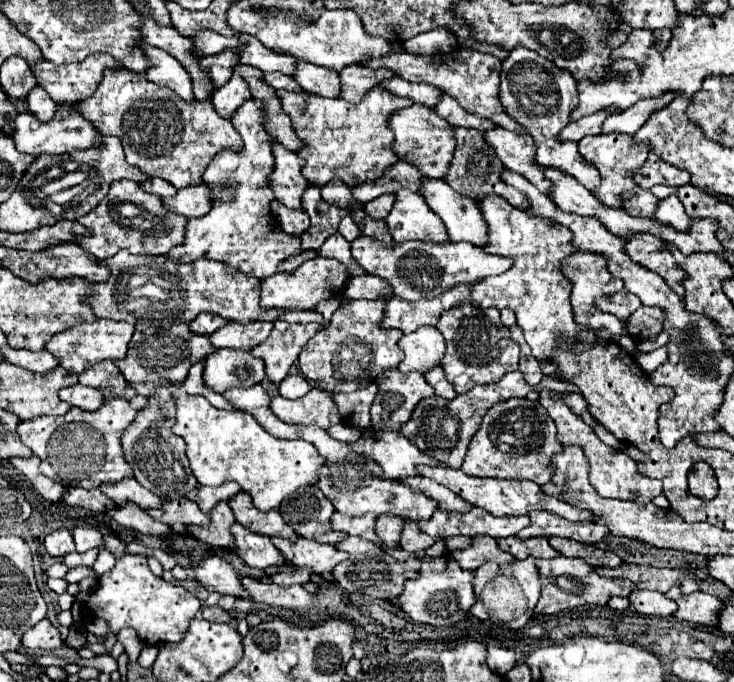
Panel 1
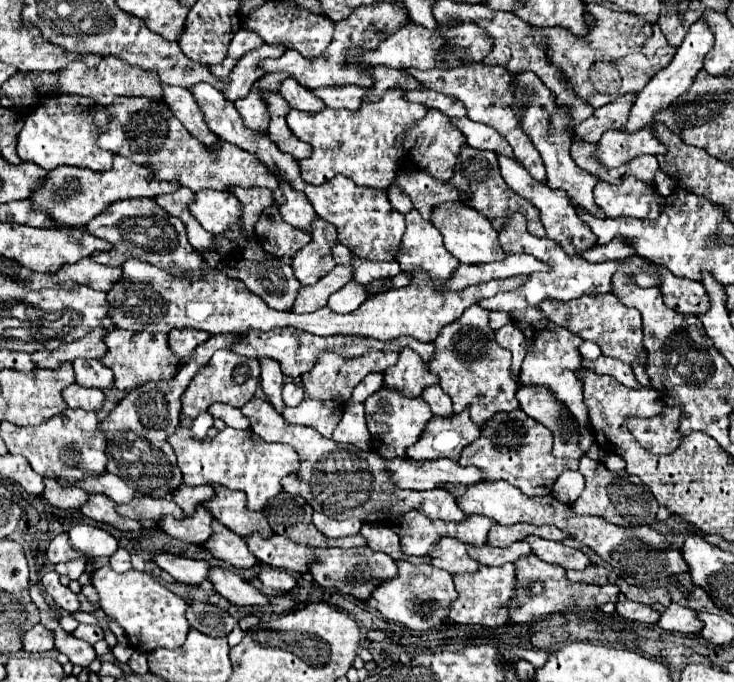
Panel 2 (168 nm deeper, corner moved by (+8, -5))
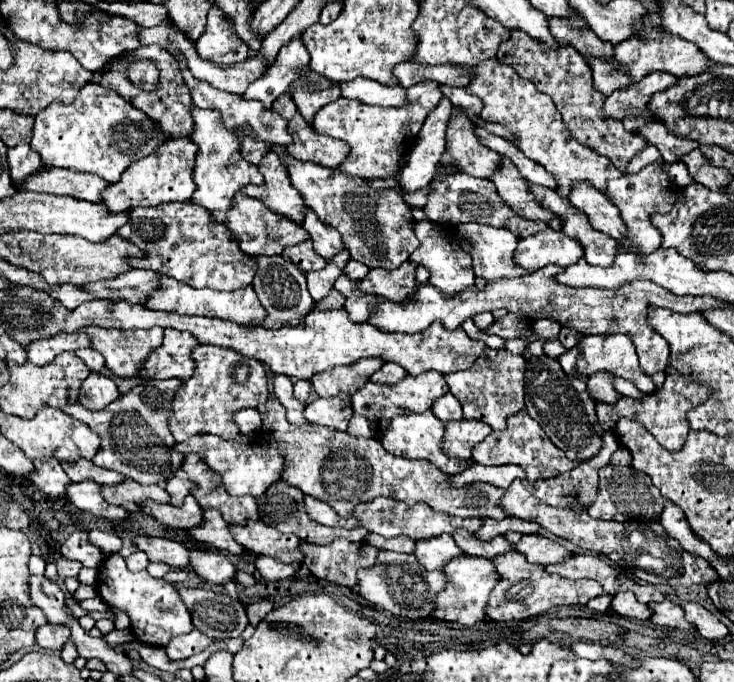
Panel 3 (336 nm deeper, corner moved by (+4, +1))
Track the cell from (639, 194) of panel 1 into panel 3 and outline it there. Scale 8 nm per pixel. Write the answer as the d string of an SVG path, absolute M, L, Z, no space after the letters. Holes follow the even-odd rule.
M652 163L644 167L636 175L624 175L620 179L614 179L608 183L608 197L612 203L618 205L624 223L628 225L628 245L632 245L640 253L652 253L660 247L662 235L658 229L650 223L650 217L654 213L665 214L670 212L672 205L678 199L678 185L670 181L668 167L664 163Z

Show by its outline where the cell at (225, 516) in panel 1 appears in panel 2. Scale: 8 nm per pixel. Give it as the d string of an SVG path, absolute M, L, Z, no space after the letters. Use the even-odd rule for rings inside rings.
M198 507L196 515L186 517L182 521L178 519L162 519L158 525L162 527L162 531L166 531L168 535L184 541L184 543L196 543L196 545L204 545L210 535L212 535L212 513L206 507Z

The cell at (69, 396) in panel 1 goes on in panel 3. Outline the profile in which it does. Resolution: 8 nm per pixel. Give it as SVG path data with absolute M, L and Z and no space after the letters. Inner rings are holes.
M90 373L88 379L84 379L78 401L86 409L104 409L118 397L120 397L120 391L118 391L114 379L102 375L102 373Z

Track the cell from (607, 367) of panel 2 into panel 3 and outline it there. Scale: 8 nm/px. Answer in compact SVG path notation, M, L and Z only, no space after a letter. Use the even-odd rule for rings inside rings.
M614 333L614 335L586 335L582 337L582 341L572 347L570 351L566 351L564 355L558 357L562 369L566 373L578 373L582 377L590 377L598 371L606 371L614 377L624 377L628 379L630 383L634 383L642 393L652 393L656 387L654 387L654 381L650 379L650 375L646 375L640 365L638 365L638 355L636 355L636 349L630 341L628 335L622 335L622 333Z

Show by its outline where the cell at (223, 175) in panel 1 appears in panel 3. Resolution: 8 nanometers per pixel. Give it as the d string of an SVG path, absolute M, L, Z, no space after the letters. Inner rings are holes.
M298 35L288 45L284 45L284 49L280 49L272 67L264 73L260 81L254 81L248 87L248 91L244 93L244 99L256 99L256 101L262 101L264 105L272 105L274 99L280 97L288 89L288 85L296 81L298 69L306 67L308 61L310 61L310 55Z

